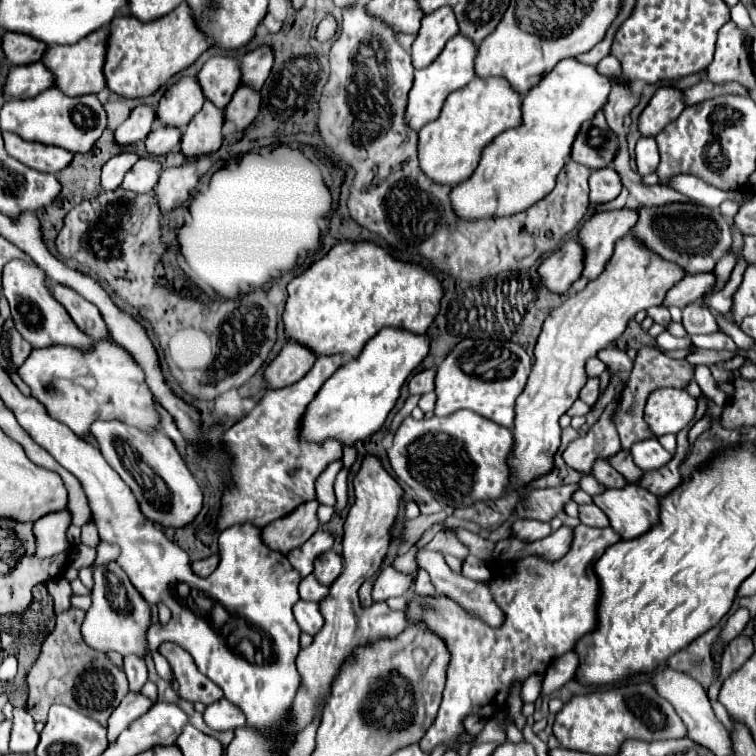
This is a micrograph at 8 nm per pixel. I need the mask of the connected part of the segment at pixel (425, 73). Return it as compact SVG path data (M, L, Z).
M455 35L445 49L441 51L441 55L425 69L415 71L415 79L413 79L413 87L407 95L407 125L411 129L421 129L423 125L427 125L429 121L439 117L439 111L447 99L449 93L453 93L455 89L465 87L475 75L473 75L473 59L475 59L477 47L463 35Z

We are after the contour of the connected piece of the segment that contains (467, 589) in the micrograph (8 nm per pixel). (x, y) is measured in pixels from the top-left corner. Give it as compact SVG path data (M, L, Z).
M421 551L417 555L417 561L419 567L427 569L427 573L431 575L431 583L439 593L451 597L453 601L457 601L461 607L481 617L491 627L503 623L503 613L495 605L485 583L471 581L461 573L453 573L443 561L443 555L435 551Z

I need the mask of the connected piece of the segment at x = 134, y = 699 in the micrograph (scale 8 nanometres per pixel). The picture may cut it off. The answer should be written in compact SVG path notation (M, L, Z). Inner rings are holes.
M127 693L127 697L121 701L121 705L113 711L113 715L109 717L109 743L115 741L115 737L119 737L119 733L123 729L127 729L135 719L139 719L141 715L145 715L151 709L151 699L143 697L143 693Z

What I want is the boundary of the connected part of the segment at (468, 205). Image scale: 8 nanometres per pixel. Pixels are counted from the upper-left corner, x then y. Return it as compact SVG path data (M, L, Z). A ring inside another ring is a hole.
M577 59L559 61L555 69L523 97L521 125L501 133L489 143L481 153L475 173L451 189L453 213L461 217L461 221L511 217L549 195L561 167L569 159L581 123L603 109L609 91L609 77L599 75L595 67L583 65Z

